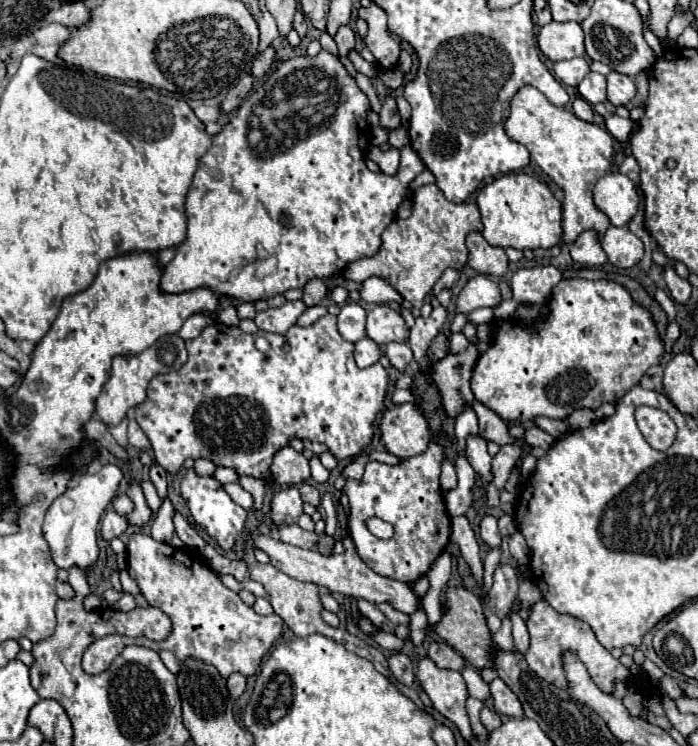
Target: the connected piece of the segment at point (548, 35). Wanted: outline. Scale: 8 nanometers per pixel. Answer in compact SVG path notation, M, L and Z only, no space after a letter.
M548 23L538 33L538 47L550 61L584 55L584 33L578 23Z

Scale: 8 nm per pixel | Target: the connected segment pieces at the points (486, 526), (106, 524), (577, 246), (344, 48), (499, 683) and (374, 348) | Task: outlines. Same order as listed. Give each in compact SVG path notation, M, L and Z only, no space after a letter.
M484 517L482 523L480 523L480 537L482 541L492 549L492 547L500 547L502 543L502 537L498 533L498 525L496 525L496 519L494 517Z
M108 509L104 519L102 519L102 527L100 527L100 535L110 541L114 537L120 537L124 531L128 529L128 523L126 523L126 517L118 515L114 509Z
M584 231L572 245L570 249L570 255L576 263L580 265L588 265L588 267L594 267L594 265L602 265L606 263L606 253L602 251L600 243L596 241L596 235L592 231Z
M340 27L338 29L338 33L334 35L334 41L338 45L338 55L340 57L348 57L350 55L350 51L356 47L354 39L356 37L354 37L354 31L350 27Z
M496 677L490 683L490 695L494 699L494 711L500 717L516 717L516 719L522 719L524 717L522 705L520 705L518 697L506 687L506 683L502 679Z
M364 337L354 343L354 359L356 359L356 365L362 369L376 363L380 359L380 355L382 355L382 351L380 351L378 343L374 343L370 337Z

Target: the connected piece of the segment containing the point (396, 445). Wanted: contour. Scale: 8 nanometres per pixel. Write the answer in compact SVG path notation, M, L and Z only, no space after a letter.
M412 403L386 409L378 421L378 431L382 447L400 459L424 453L430 441L428 419Z

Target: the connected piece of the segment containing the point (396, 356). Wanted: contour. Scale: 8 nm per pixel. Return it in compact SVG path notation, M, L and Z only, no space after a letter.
M388 343L384 347L384 355L392 363L392 367L396 367L398 371L404 371L412 361L412 351L406 343Z

